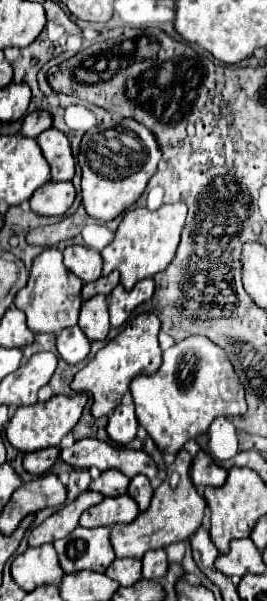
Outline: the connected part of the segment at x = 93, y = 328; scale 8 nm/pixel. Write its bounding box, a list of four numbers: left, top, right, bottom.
[78,295,110,341]

